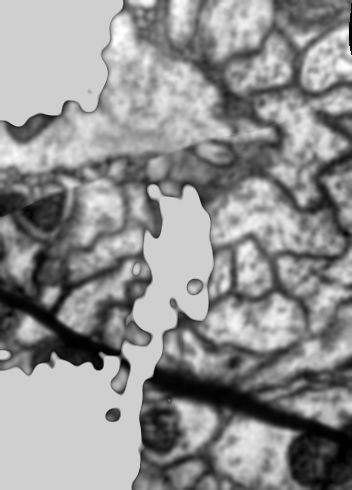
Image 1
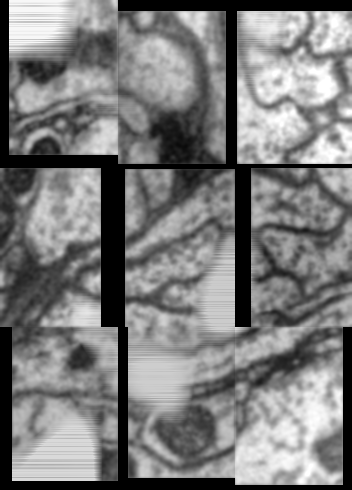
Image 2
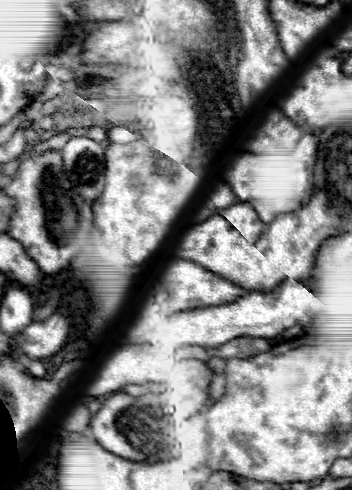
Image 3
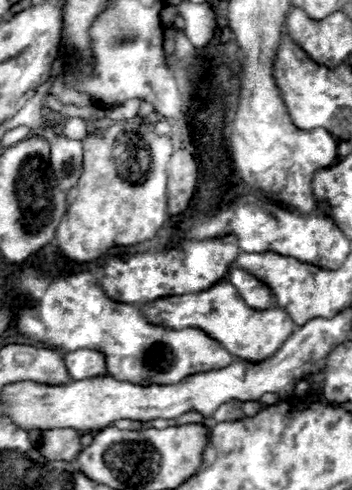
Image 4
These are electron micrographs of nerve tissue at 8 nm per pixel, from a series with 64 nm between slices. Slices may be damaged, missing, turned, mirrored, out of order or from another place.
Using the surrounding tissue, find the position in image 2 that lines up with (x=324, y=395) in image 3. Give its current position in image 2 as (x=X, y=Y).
(x=334, y=411)

